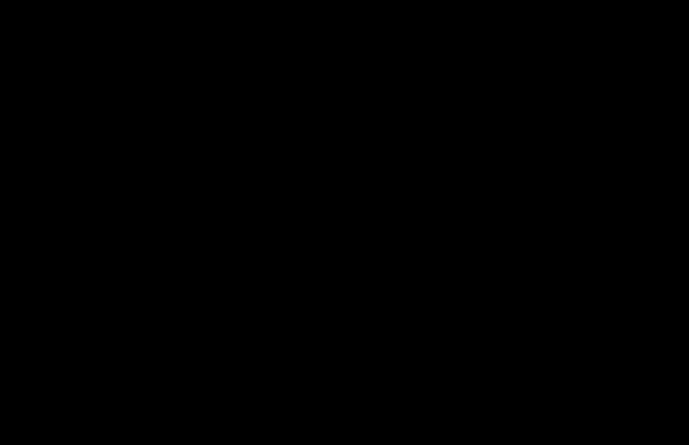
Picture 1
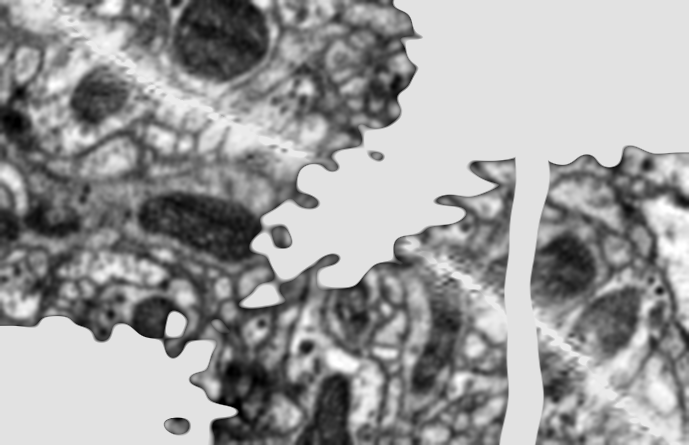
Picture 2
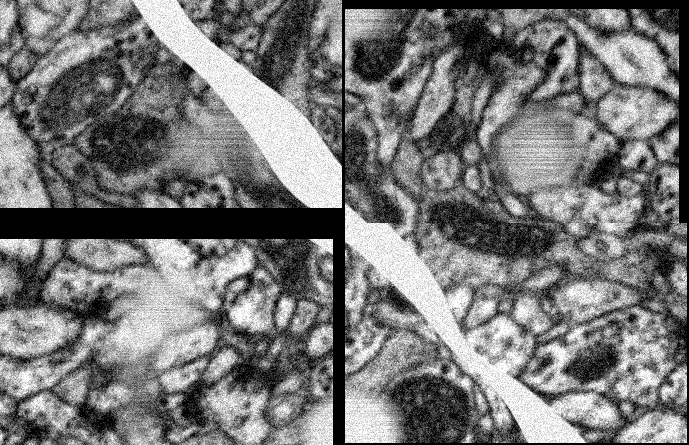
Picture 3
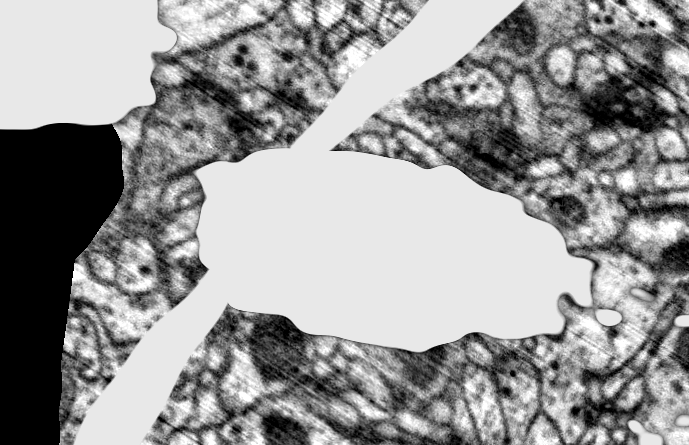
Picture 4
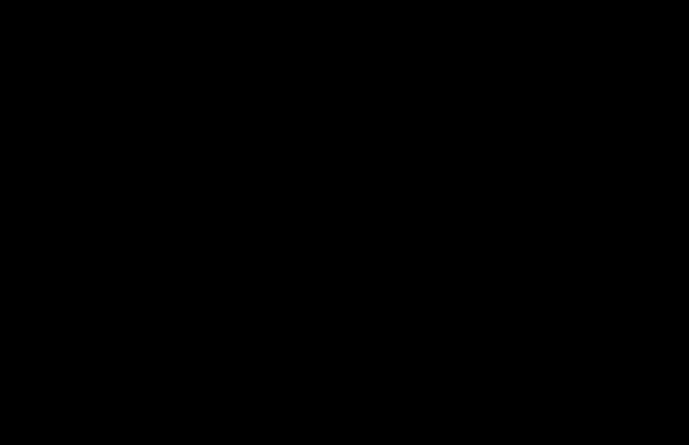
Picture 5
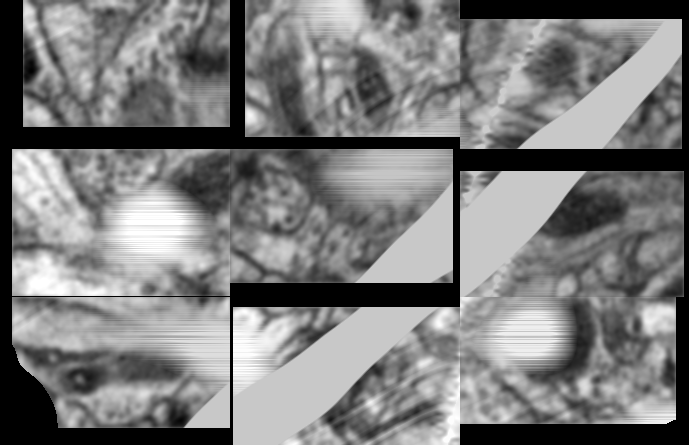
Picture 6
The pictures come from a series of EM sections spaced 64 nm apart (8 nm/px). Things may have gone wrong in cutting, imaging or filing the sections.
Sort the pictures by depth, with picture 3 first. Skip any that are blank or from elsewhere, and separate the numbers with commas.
3, 2, 6, 4

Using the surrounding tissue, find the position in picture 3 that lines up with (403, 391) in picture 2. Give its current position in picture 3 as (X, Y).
(310, 31)

